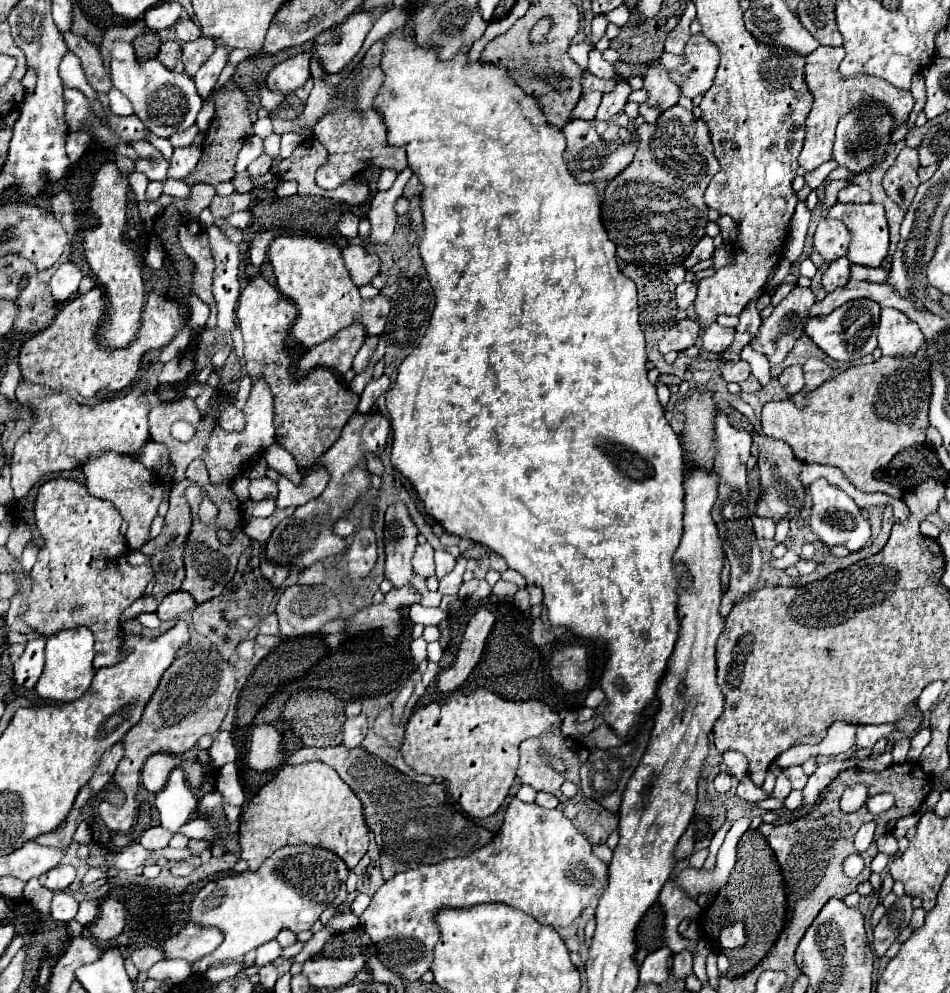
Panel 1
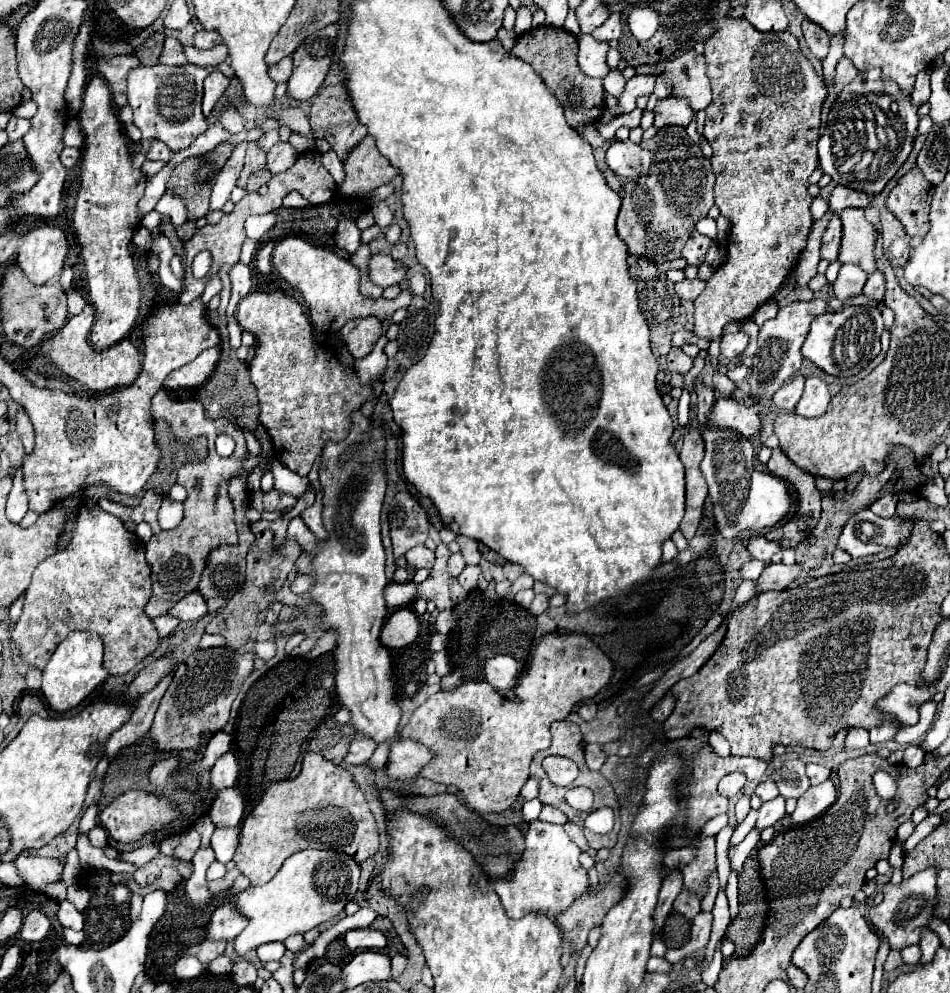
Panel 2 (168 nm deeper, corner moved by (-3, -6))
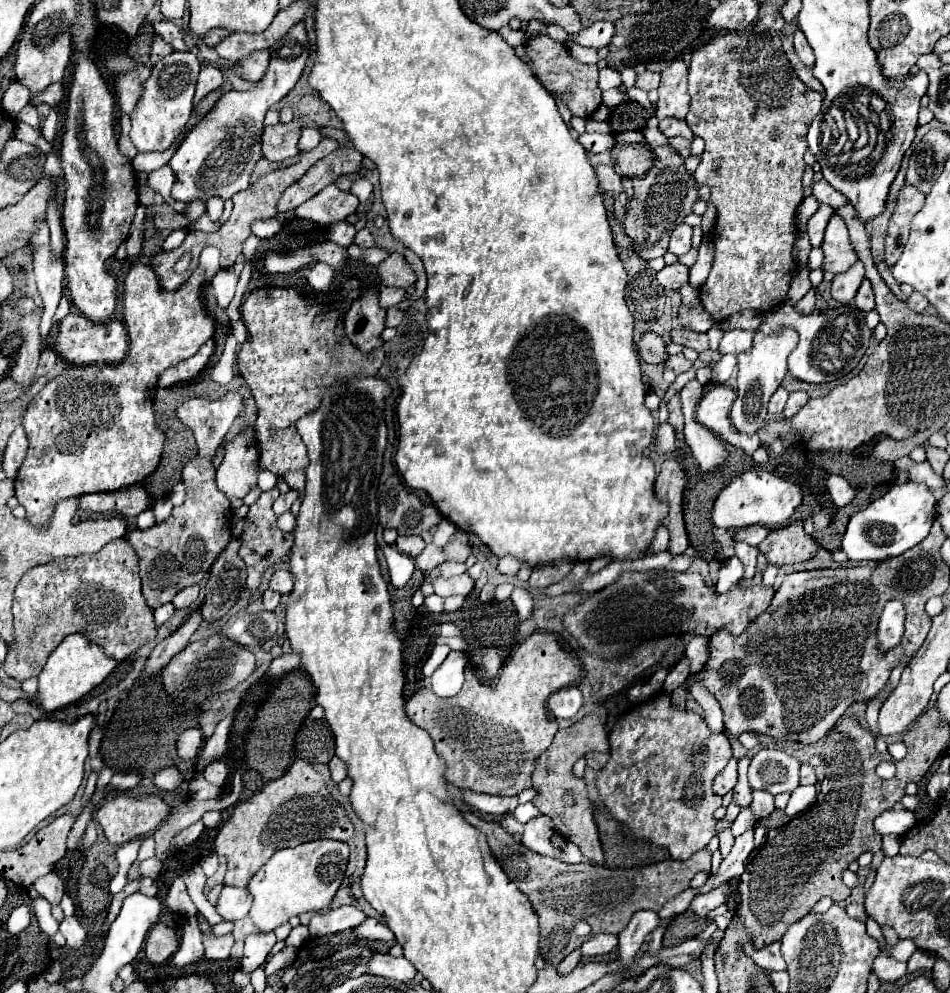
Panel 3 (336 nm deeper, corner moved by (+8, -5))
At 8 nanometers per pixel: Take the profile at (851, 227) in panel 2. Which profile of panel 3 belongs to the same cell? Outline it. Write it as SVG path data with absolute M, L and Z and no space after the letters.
M836 213L830 217L830 223L826 227L822 251L824 251L824 267L822 267L824 271L844 273L858 261L858 253L850 243L846 221Z

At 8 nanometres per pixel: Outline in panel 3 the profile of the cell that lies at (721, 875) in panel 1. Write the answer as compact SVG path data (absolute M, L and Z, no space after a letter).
M800 785L800 787L794 791L794 795L790 795L790 801L788 801L786 809L784 809L786 815L796 817L802 809L810 807L810 805L816 801L816 797L818 797L818 789L816 789L814 785Z

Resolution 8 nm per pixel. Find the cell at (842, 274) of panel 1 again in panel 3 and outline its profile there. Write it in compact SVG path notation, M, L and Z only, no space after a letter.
M860 261L856 265L852 265L848 271L834 275L834 281L830 287L832 299L842 303L842 305L850 303L860 287L860 283L862 283L862 279L864 279L864 265Z

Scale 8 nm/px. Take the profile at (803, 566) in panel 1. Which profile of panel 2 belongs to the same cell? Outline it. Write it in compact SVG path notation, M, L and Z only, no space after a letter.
M771 564L763 570L763 574L757 578L757 592L755 596L759 596L761 592L767 590L785 590L789 586L789 582L793 582L799 574L799 566L785 566L785 564Z

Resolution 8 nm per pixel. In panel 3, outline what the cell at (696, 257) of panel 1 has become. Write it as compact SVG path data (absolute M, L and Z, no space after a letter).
M680 223L672 237L670 237L670 249L674 255L686 255L690 251L690 243L692 243L692 227L688 227L686 223Z

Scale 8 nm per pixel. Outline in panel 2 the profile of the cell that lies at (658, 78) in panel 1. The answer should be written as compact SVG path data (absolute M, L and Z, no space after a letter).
M665 98L659 100L655 106L655 128L665 126L681 126L687 128L693 120L693 110L683 98Z

